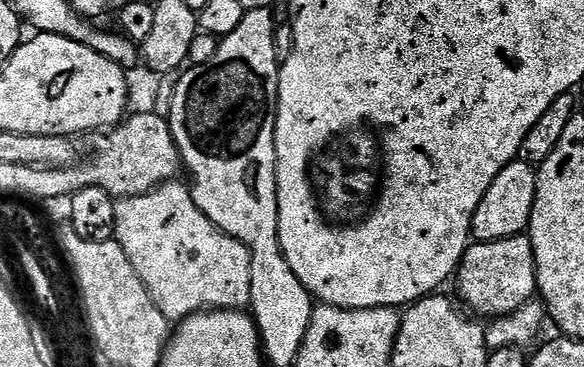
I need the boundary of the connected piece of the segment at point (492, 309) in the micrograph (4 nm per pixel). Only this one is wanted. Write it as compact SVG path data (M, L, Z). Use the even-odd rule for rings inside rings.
M517 236L497 242L476 242L469 245L464 252L464 258L460 261L459 278L461 298L459 301L473 315L491 320L513 314L527 302L533 301L537 293L532 241L526 236Z

